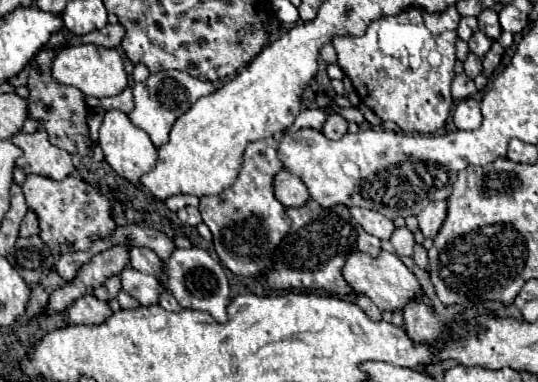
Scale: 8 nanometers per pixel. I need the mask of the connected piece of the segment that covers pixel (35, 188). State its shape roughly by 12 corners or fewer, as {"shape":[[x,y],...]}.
{"shape":[[88,182],[22,184],[52,254],[86,250],[116,224]]}

